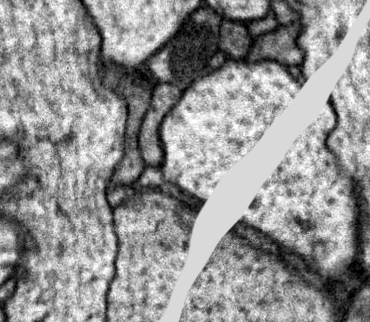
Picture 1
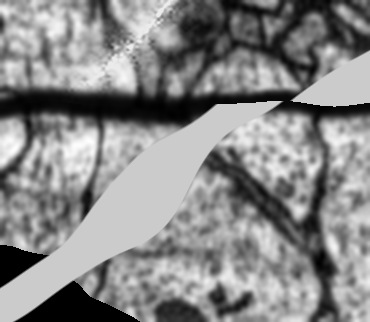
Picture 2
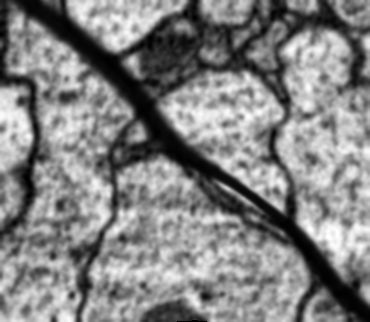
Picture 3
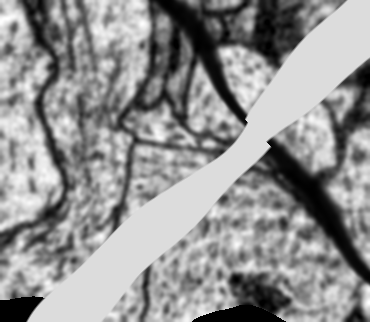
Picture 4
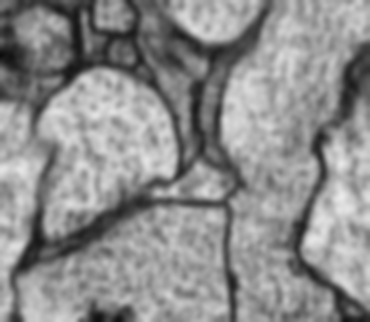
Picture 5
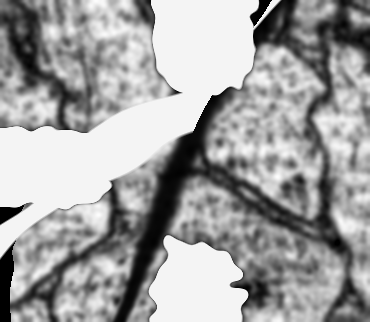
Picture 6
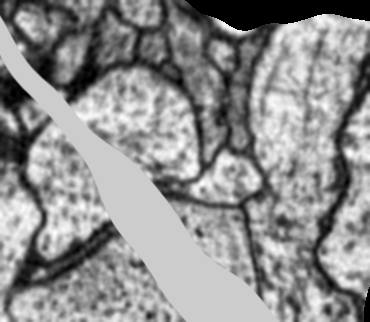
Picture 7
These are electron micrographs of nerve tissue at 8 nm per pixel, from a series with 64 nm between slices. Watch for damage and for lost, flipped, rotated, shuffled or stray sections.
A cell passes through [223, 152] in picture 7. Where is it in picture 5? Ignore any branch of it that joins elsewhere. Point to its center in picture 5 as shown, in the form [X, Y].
[201, 182]

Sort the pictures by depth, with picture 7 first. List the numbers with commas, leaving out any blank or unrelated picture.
7, 4, 5, 6, 2, 3, 1

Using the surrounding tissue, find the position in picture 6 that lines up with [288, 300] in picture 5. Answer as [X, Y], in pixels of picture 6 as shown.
[105, 274]

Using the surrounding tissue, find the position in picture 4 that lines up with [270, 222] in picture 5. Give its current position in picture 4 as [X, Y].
[89, 156]

